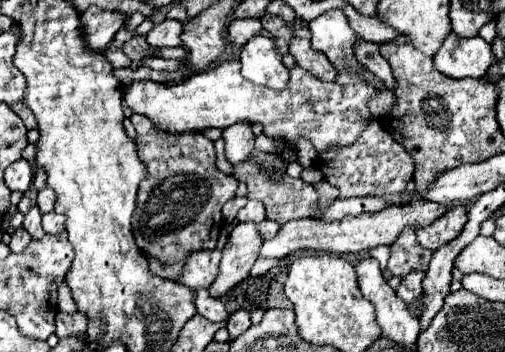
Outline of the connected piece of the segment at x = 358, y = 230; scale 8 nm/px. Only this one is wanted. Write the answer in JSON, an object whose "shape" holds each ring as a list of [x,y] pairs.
{"shape":[[[411,180],[406,187],[406,191],[412,194],[412,204],[408,206],[388,206],[378,214],[360,214],[360,216],[346,216],[338,222],[322,222],[322,220],[312,220],[312,218],[302,218],[296,222],[286,222],[278,234],[272,240],[266,240],[262,244],[260,256],[262,258],[286,258],[294,254],[296,250],[322,250],[322,252],[332,252],[332,254],[354,254],[360,250],[368,250],[380,244],[392,244],[400,232],[406,226],[414,228],[424,228],[438,220],[448,206],[436,204],[436,202],[424,202],[415,194],[415,182]]]}

